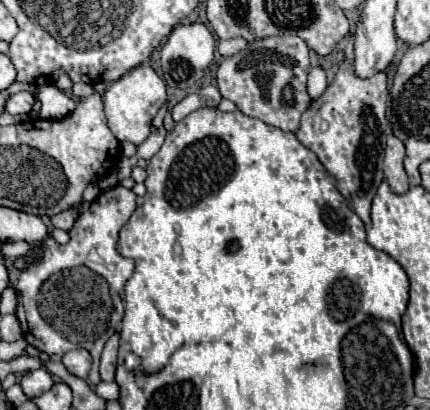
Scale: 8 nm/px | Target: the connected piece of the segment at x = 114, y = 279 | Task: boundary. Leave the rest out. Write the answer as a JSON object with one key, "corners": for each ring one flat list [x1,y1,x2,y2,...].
{"corners":[[116,185,100,193,68,231,70,241,60,245,54,237,48,237,40,247,38,259,22,269,16,285,16,317,20,319,24,339,48,355,64,355,74,347,88,349,92,355,90,385,100,383,98,363,102,347,118,331,124,315,122,291,132,277,134,261,118,253,118,233,134,209,136,195,132,189]]}

